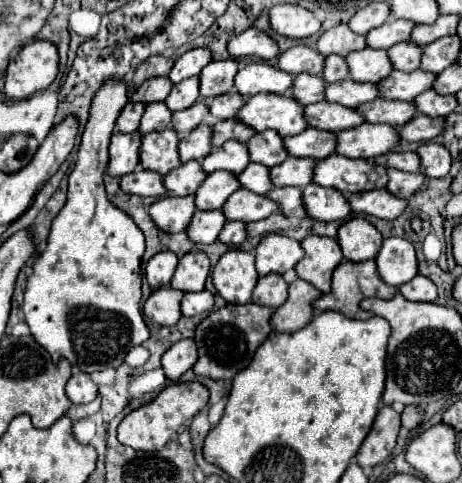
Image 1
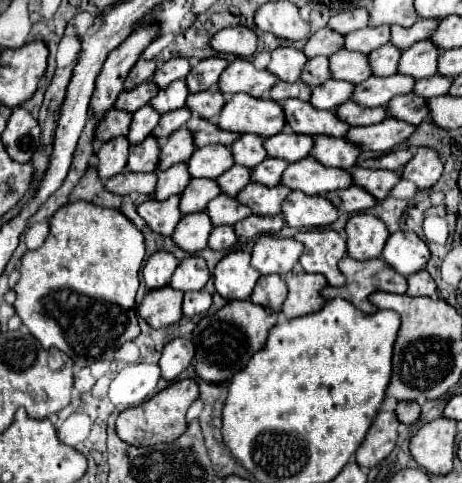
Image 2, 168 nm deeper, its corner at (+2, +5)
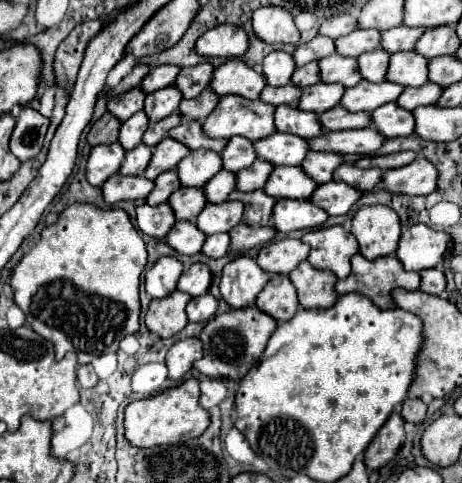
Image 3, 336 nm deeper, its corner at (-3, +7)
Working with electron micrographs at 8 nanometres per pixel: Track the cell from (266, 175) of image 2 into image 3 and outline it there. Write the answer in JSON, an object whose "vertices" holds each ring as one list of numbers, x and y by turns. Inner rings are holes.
{"vertices":[[255,161,251,167,239,171,237,175,237,189,239,191,255,191,255,189,263,189,263,185,267,183,267,177,271,175,273,165,267,165,267,161]]}

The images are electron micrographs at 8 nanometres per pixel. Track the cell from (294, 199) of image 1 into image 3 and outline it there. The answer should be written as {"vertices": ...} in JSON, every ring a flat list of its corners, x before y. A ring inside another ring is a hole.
{"vertices":[[263,189,251,191,251,193,243,193,243,191,233,191,229,195,229,199,237,199,245,205,245,213,243,213,243,221,251,227,263,227,263,225,271,225,271,209,275,207,275,197,267,195]]}

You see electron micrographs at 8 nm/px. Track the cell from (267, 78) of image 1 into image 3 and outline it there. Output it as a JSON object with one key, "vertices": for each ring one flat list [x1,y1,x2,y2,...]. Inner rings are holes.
{"vertices":[[231,59,215,69,211,89,217,95,241,95,247,99,257,99,267,81,261,73,249,67,241,59]]}

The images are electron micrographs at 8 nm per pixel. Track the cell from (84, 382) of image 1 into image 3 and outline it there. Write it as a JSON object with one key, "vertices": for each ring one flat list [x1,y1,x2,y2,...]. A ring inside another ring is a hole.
{"vertices":[[81,365,79,369,77,369,77,383,79,383,79,387,95,387,97,385,97,373,93,371,93,365]]}

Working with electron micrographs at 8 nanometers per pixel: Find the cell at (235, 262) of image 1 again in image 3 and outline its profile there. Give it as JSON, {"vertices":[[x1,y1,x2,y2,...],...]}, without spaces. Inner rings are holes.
{"vertices":[[237,257,223,267,221,275,221,295,223,299,235,307,249,307,255,303,257,295,269,281,269,275,251,259,251,257]]}

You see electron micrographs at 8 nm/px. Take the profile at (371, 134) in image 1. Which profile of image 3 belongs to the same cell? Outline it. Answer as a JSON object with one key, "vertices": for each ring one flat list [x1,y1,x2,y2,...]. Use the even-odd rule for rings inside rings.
{"vertices":[[309,151,303,159,303,171,313,177,317,183,327,183,333,177,333,171,343,163,341,153,331,151]]}

